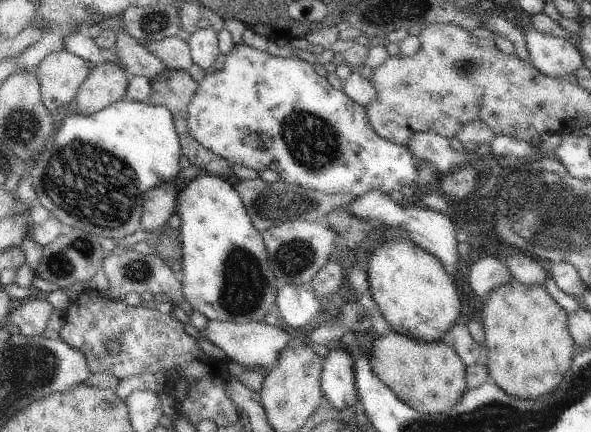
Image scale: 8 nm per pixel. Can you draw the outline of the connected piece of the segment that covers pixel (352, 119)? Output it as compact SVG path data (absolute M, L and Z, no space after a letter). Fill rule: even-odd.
M236 44L234 49L227 55L224 67L218 71L211 71L199 83L196 93L188 106L188 127L192 135L201 143L208 151L215 153L218 157L228 160L233 165L242 165L248 169L254 169L259 173L265 169L275 171L278 173L280 180L287 181L291 184L300 184L305 188L312 187L312 189L320 190L321 192L339 194L339 193L353 193L357 196L363 196L369 191L378 190L382 193L389 194L392 191L400 191L405 185L413 186L414 182L419 189L423 191L430 190L434 181L436 181L436 167L430 168L426 160L421 160L413 154L409 148L403 145L398 145L394 142L388 141L380 137L373 127L368 123L364 107L352 101L343 90L337 90L327 80L326 76L319 75L314 68L314 65L306 62L306 60L299 59L297 56L282 57L273 56L266 50L257 50L245 44Z

